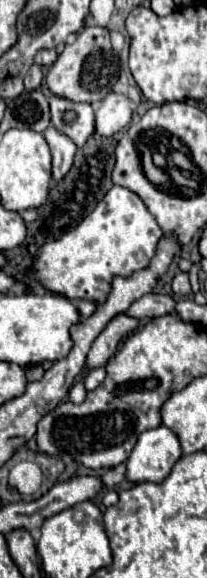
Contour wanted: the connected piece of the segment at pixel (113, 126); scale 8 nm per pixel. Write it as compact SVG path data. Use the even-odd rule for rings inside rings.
M109 93L95 113L95 131L103 137L113 137L131 123L131 103L125 95Z

